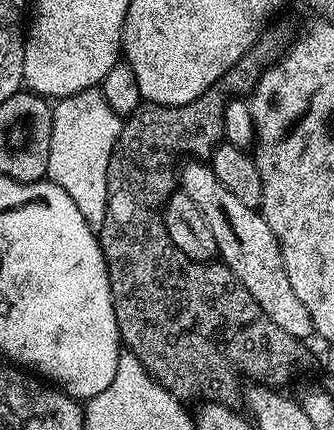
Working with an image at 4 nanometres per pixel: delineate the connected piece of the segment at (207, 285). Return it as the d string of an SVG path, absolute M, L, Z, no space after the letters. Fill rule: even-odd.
M276 26L270 27L268 31L262 35L261 39L253 45L253 49L219 81L219 87L207 88L204 92L194 95L193 99L186 102L183 106L175 106L174 108L171 106L163 106L162 104L142 103L141 107L124 121L121 136L117 139L117 145L113 147L111 162L107 166L109 197L107 198L107 206L105 207L103 226L99 230L99 239L101 242L101 252L105 255L105 265L109 271L109 285L111 286L111 294L113 295L113 309L115 310L115 318L117 319L117 329L121 332L121 343L128 351L135 354L135 358L139 358L139 362L143 362L143 366L152 374L155 382L162 384L176 400L182 402L197 400L196 402L229 404L230 401L232 401L232 396L237 392L237 372L242 372L243 375L250 376L250 381L253 382L268 382L273 386L281 386L281 383L292 374L293 367L305 356L305 348L301 345L304 343L302 343L298 337L279 330L279 326L275 326L275 322L271 322L271 318L267 318L267 314L263 314L263 306L259 306L259 302L255 302L255 298L251 298L247 286L243 286L243 282L239 282L239 278L235 278L235 274L226 264L187 258L187 254L183 254L183 250L179 250L175 246L175 242L171 242L171 238L167 234L167 226L165 225L165 203L168 202L171 193L175 191L175 164L173 168L173 159L175 159L176 156L181 156L180 158L212 157L217 145L224 141L223 114L225 113L227 96L224 96L219 89L222 88L223 91L230 92L228 95L233 98L240 97L242 94L252 93L263 69L270 62L278 59L279 53L286 47L286 44L287 39L285 40L284 30L276 28Z

